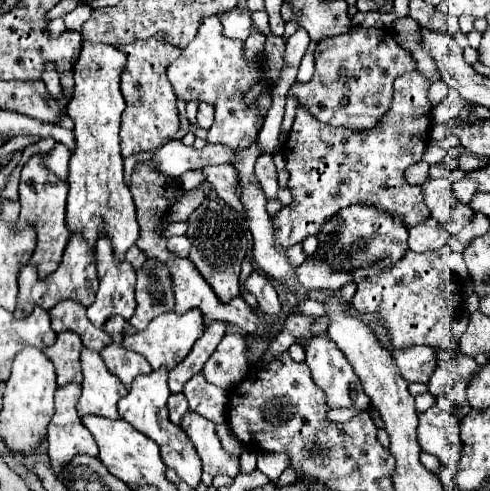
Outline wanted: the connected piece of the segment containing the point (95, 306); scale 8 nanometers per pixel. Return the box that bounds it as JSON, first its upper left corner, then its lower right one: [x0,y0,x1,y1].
[88,235,136,327]

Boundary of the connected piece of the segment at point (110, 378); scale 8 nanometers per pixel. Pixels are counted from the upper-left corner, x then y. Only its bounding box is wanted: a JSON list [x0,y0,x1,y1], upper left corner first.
[78,347,128,419]

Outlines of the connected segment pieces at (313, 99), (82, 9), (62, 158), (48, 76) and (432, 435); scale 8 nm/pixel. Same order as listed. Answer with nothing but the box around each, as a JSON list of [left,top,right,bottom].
[[288,27,416,133],[64,5,92,33],[46,145,70,179],[42,63,61,99],[418,405,462,469]]

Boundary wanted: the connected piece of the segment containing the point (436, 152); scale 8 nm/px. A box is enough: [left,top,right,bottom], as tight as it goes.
[422,145,446,165]

